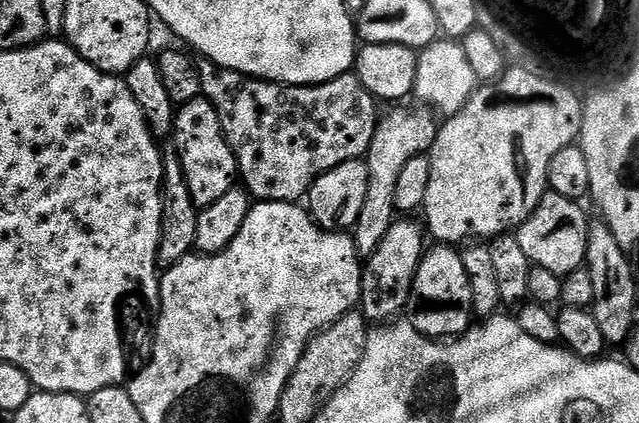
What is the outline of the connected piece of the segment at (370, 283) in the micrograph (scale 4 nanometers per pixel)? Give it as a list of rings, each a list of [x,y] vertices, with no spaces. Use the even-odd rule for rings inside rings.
[[[396,219],[388,227],[388,231],[380,243],[376,247],[376,251],[372,251],[372,255],[365,258],[364,268],[362,270],[362,300],[360,302],[360,310],[367,317],[368,320],[374,321],[370,323],[386,323],[394,317],[398,312],[407,308],[410,300],[410,288],[416,279],[416,271],[418,264],[422,261],[424,252],[424,244],[422,245],[422,233],[424,237],[424,229],[421,224],[418,225],[414,219]]]

